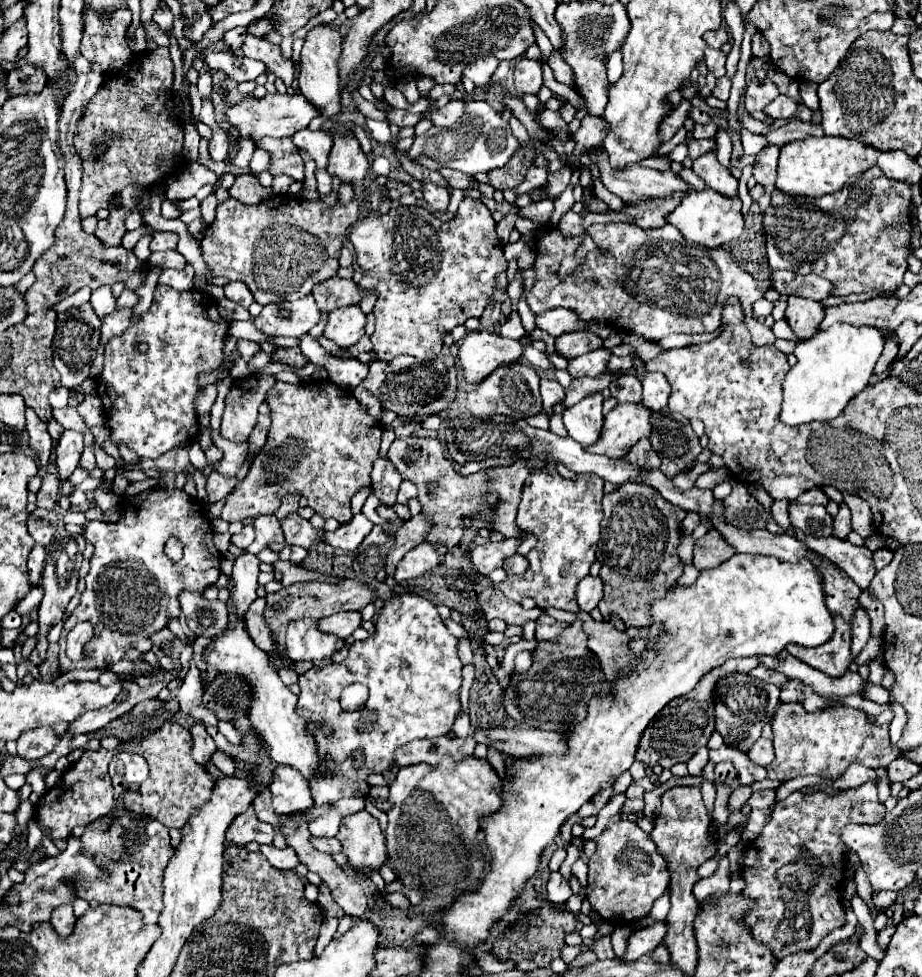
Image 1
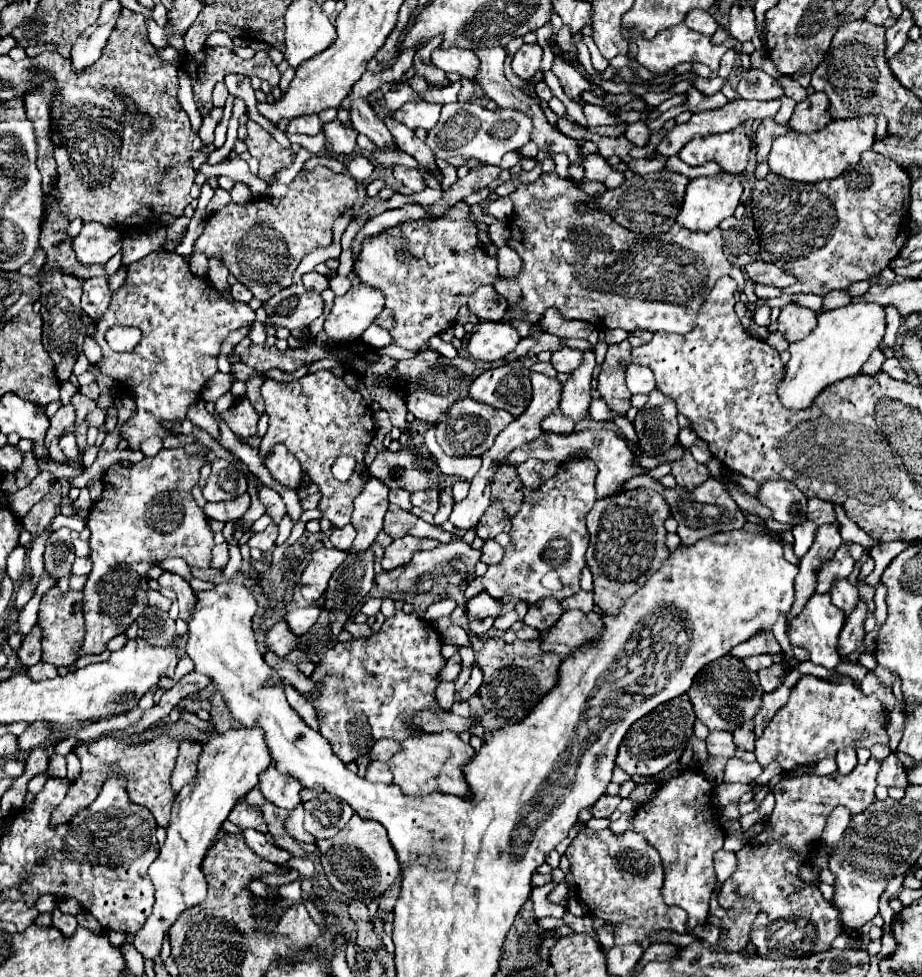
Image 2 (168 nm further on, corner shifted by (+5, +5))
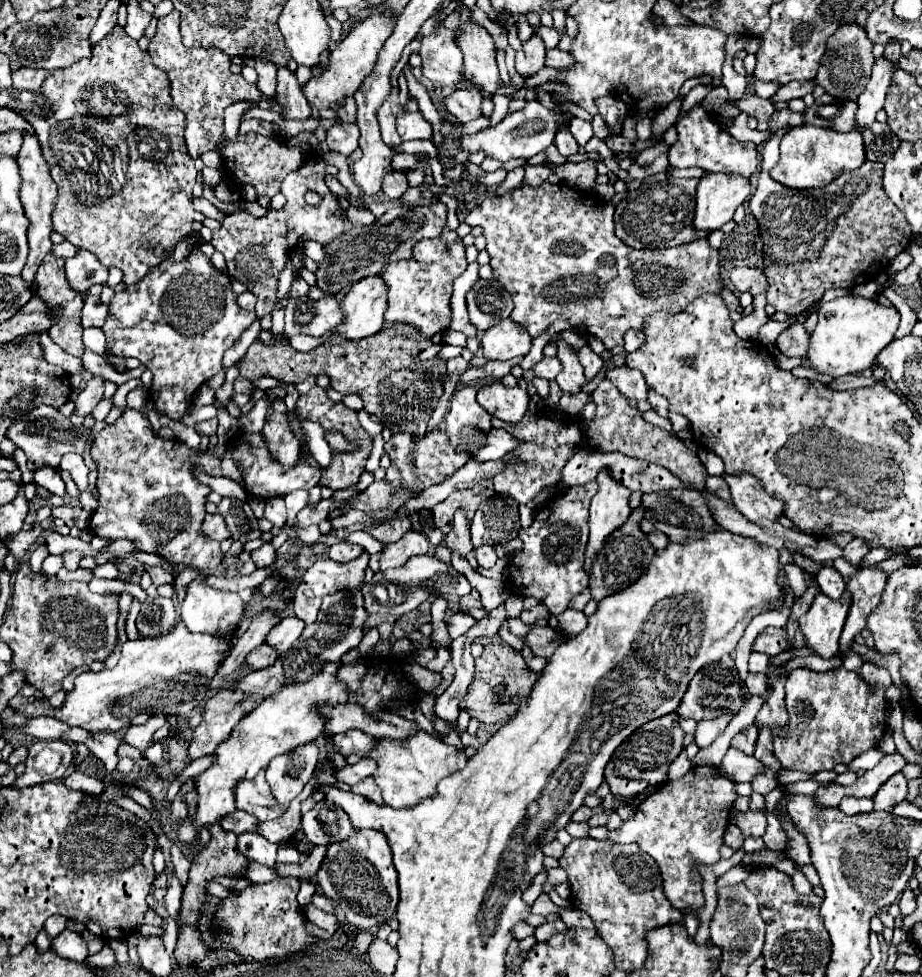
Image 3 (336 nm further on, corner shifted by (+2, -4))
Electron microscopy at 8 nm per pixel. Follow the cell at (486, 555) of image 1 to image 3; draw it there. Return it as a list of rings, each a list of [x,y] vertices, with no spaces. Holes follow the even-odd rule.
[[[419,555],[419,557],[411,557],[403,567],[399,567],[399,569],[389,569],[389,571],[379,571],[375,577],[373,577],[373,581],[369,583],[369,585],[365,585],[363,589],[361,589],[361,593],[363,593],[363,599],[365,599],[365,593],[369,591],[367,587],[375,587],[377,583],[395,583],[399,589],[403,589],[403,593],[405,593],[405,601],[401,603],[401,605],[395,605],[395,607],[387,607],[387,613],[391,613],[391,615],[403,615],[403,613],[407,613],[407,611],[413,611],[413,609],[417,609],[423,601],[427,601],[429,599],[429,593],[433,593],[433,589],[437,591],[439,589],[439,593],[441,591],[447,591],[447,593],[455,593],[455,595],[459,595],[459,597],[463,597],[463,595],[469,595],[469,591],[471,589],[467,589],[467,581],[465,581],[465,577],[461,577],[461,575],[457,575],[455,573],[455,569],[453,567],[447,567],[445,563],[441,563],[439,559],[435,559],[435,557],[429,557],[429,555]],[[439,575],[451,575],[451,577],[455,577],[455,583],[453,585],[449,585],[449,587],[445,587],[441,581],[437,581],[437,577]]]

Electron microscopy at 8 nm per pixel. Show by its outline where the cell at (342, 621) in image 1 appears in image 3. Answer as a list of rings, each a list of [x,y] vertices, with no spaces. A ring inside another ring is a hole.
[[[285,617],[281,619],[279,625],[275,625],[269,635],[265,637],[265,643],[275,647],[277,653],[285,653],[293,641],[297,641],[301,637],[301,631],[303,631],[305,623],[297,617]]]

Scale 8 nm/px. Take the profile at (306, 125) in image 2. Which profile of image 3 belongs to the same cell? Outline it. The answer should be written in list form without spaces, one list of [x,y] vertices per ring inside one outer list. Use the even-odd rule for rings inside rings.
[[[277,67],[277,97],[281,103],[281,115],[285,119],[307,119],[311,117],[309,101],[303,97],[303,89],[297,77],[287,67]]]

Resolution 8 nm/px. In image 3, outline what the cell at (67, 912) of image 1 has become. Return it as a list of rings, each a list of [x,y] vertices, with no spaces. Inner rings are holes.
[[[65,929],[55,941],[53,941],[53,951],[59,953],[61,957],[65,959],[71,959],[71,961],[85,961],[85,957],[89,955],[87,953],[87,945],[85,941],[81,939],[81,935]]]

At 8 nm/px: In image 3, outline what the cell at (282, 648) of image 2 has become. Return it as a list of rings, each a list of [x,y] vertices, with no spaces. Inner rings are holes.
[[[263,643],[263,645],[259,645],[257,649],[253,649],[253,651],[245,657],[245,665],[247,665],[249,669],[265,669],[265,667],[273,665],[277,657],[279,657],[279,653],[277,653],[273,647],[269,647],[269,645]]]

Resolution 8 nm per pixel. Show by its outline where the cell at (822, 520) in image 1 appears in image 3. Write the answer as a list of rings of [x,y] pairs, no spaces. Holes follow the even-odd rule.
[[[723,473],[723,479],[729,485],[733,505],[751,521],[759,519],[777,519],[777,515],[783,515],[783,503],[769,497],[759,481],[753,475],[727,475]]]

